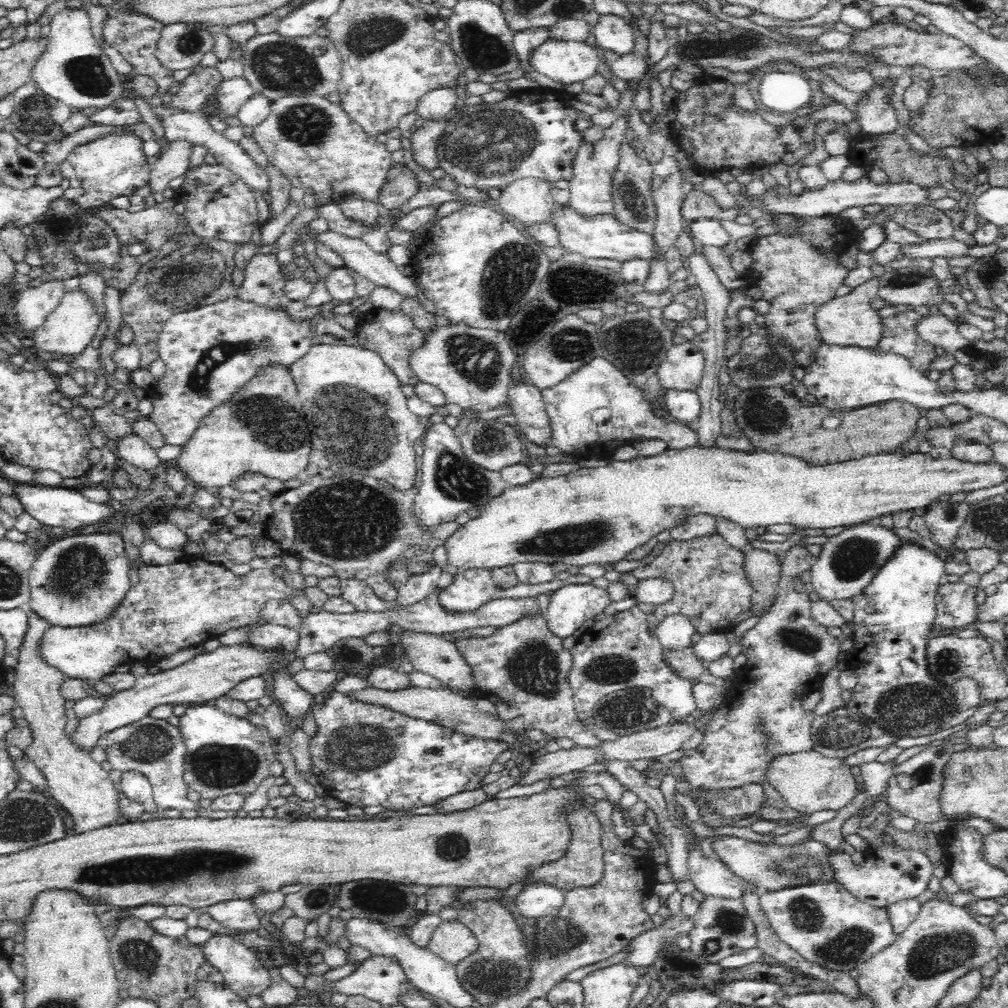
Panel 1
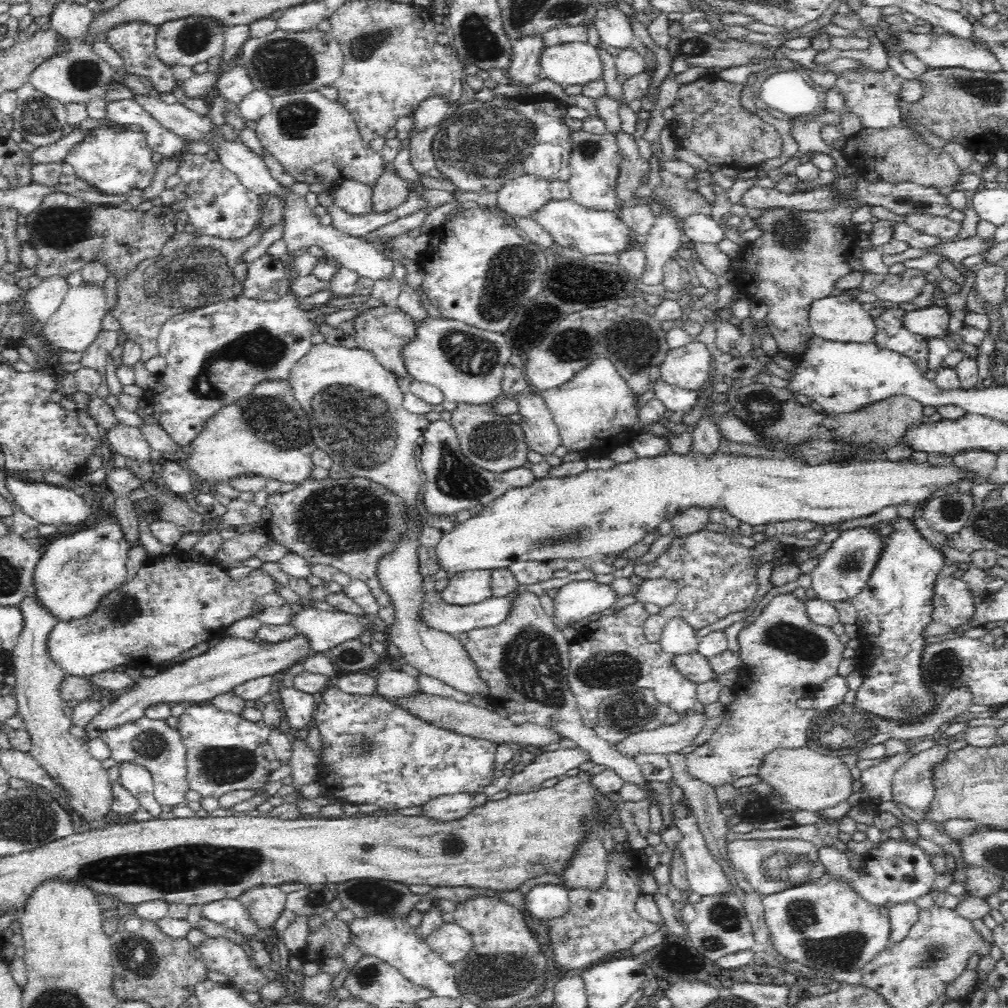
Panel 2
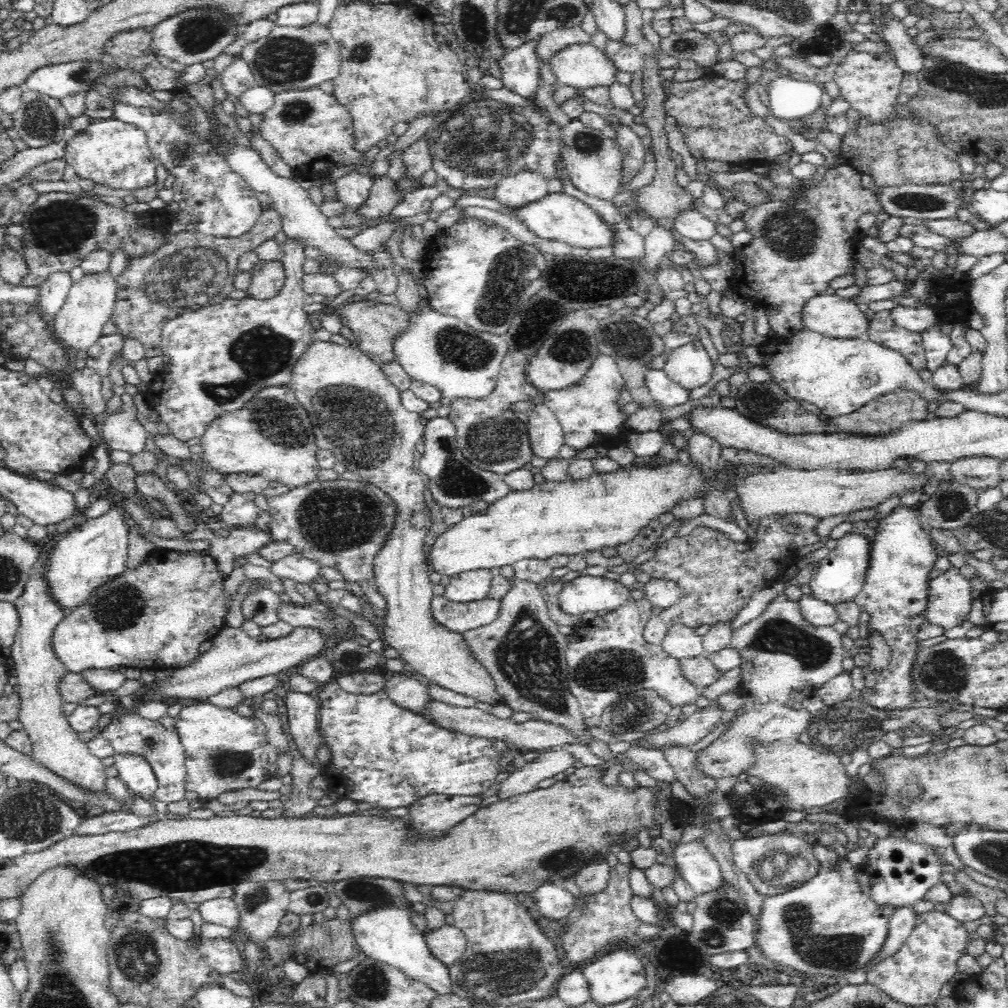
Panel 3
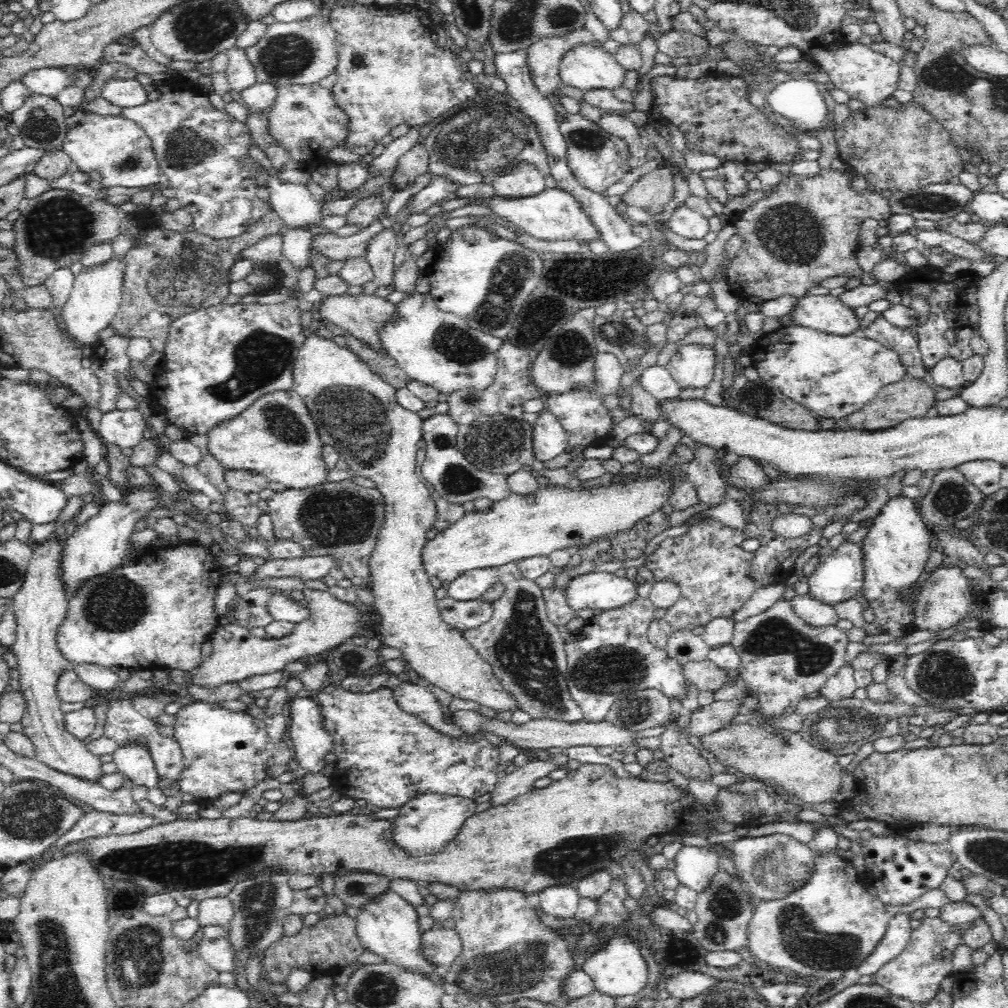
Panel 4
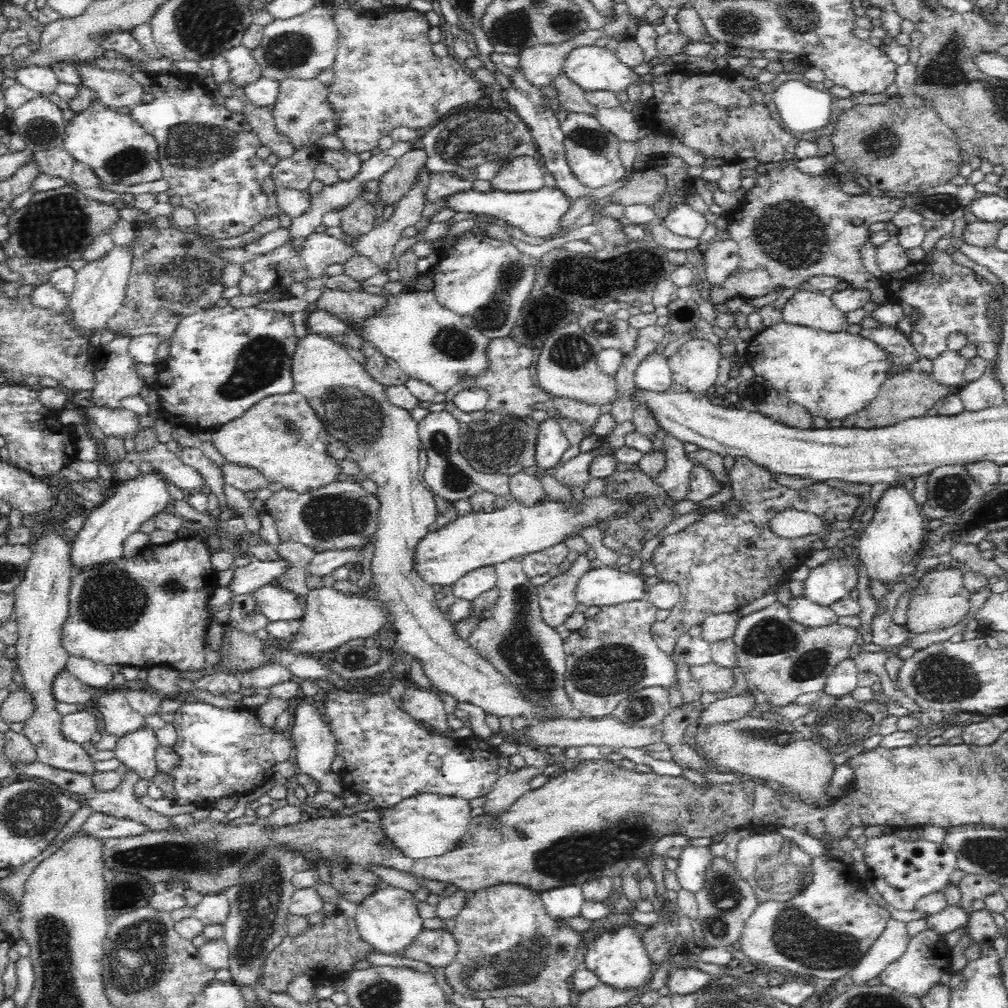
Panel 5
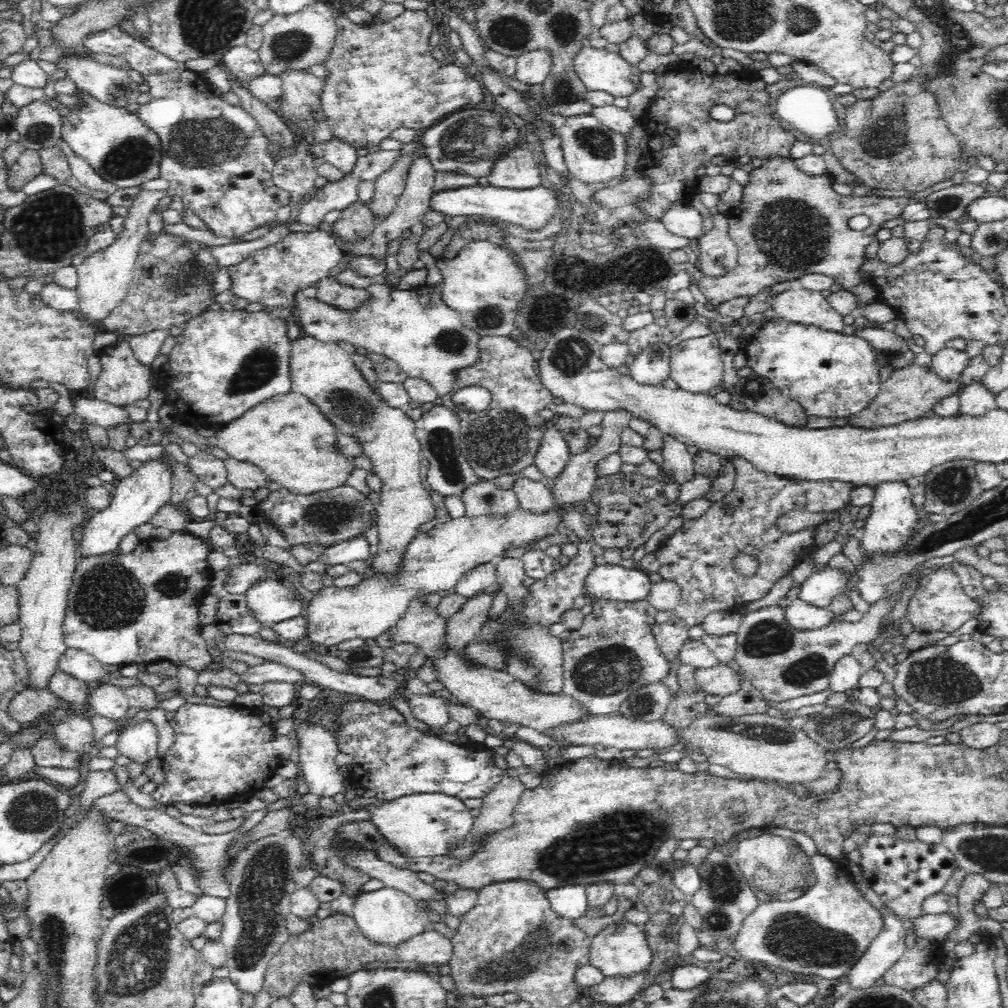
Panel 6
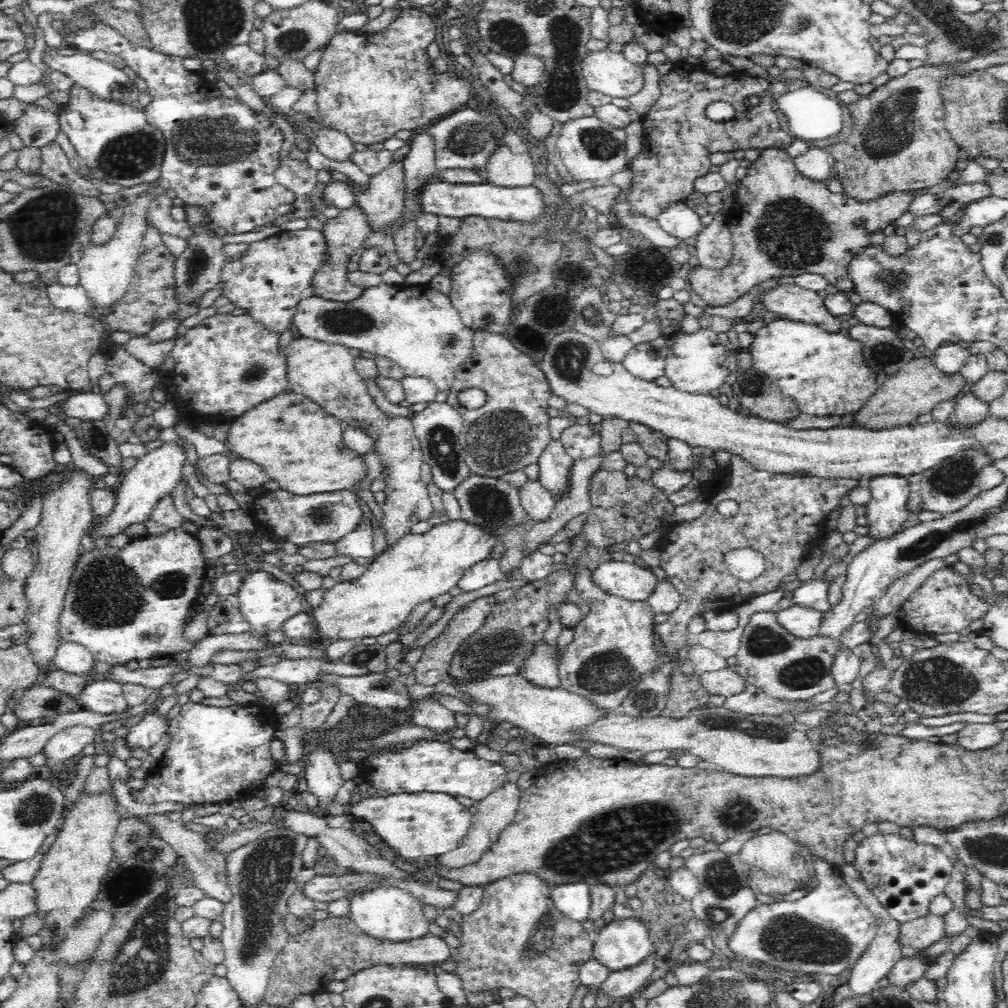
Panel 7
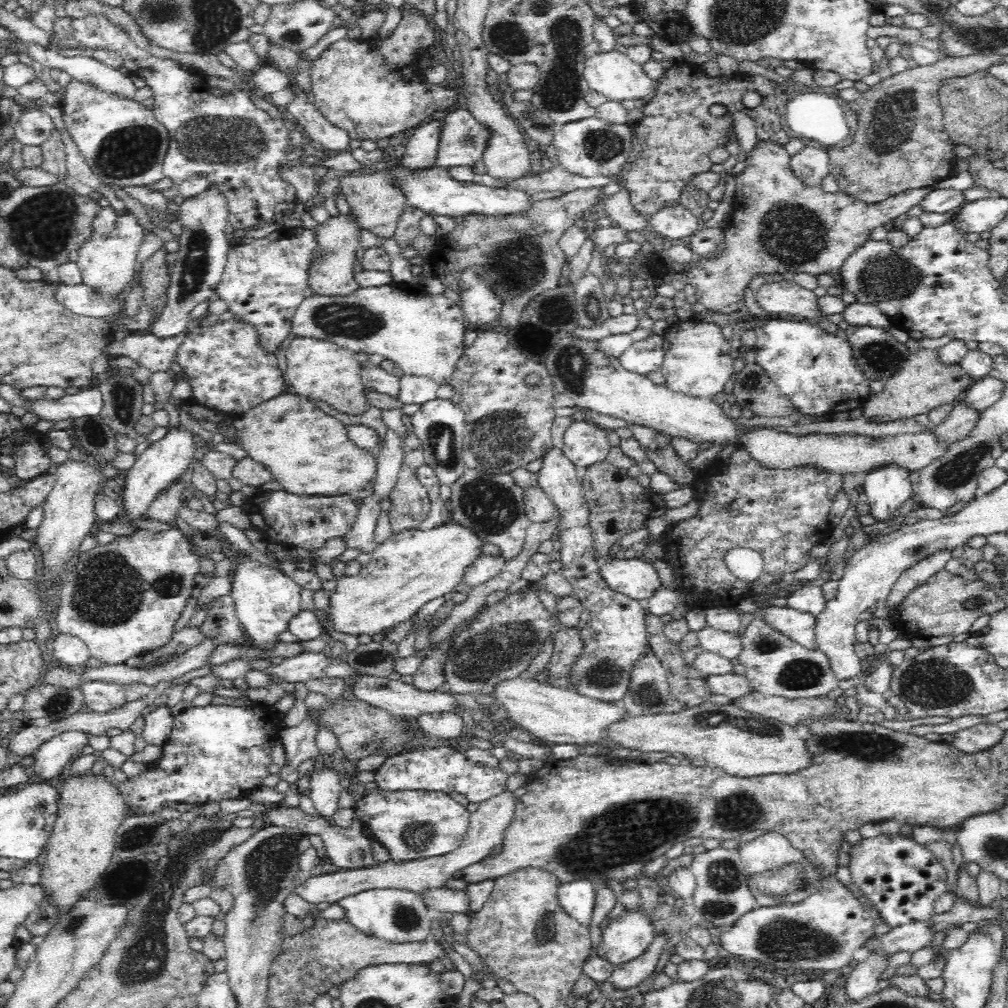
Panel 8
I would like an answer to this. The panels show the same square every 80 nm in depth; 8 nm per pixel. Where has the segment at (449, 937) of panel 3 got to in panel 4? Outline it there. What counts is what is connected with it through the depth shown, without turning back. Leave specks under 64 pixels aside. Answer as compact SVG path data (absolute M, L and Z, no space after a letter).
M440 925L433 927L428 932L423 932L421 943L426 958L443 969L454 964L463 948L460 933Z

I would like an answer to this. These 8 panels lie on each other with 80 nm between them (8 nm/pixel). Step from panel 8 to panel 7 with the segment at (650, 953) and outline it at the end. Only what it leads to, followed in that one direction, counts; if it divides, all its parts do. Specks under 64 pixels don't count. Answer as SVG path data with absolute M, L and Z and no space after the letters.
M653 949L650 956L644 962L640 962L640 965L619 973L610 973L594 990L603 992L608 998L614 998L617 1001L626 999L630 994L643 989L646 980L654 970L655 957L656 951Z

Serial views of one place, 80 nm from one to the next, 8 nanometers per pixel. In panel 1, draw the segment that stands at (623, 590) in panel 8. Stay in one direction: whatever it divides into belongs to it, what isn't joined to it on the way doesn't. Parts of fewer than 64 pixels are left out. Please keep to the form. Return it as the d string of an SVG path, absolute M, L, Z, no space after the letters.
M570 584L554 591L546 616L549 633L558 640L578 635L582 624L603 612L611 602L607 589L591 584Z

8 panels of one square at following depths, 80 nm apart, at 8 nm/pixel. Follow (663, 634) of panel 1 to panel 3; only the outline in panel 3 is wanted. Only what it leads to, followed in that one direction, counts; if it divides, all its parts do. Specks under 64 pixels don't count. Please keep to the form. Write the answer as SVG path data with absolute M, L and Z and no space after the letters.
M678 621L668 627L661 645L675 659L704 654L701 636L696 635L695 628Z

